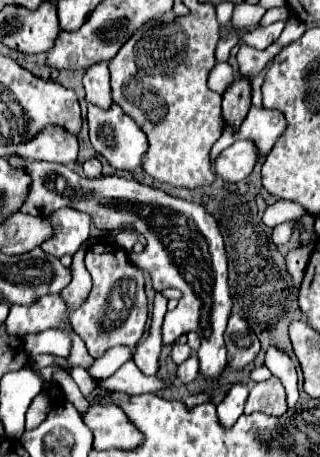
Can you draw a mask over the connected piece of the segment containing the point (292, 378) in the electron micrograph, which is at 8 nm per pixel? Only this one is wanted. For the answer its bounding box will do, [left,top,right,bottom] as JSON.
[264,344,298,408]

